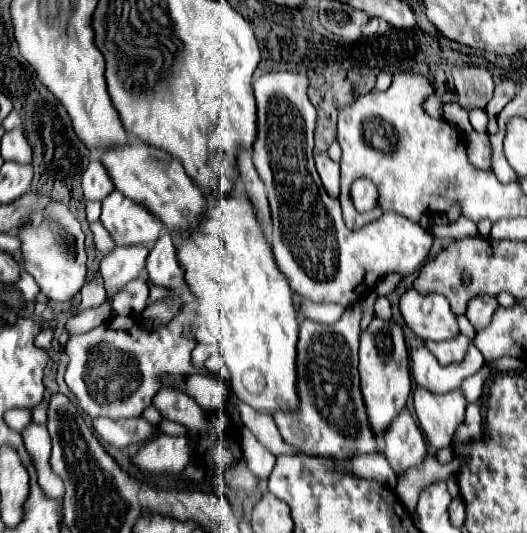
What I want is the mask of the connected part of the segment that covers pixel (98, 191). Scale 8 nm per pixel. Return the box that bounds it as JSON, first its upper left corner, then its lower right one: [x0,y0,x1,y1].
[82,159,114,201]

